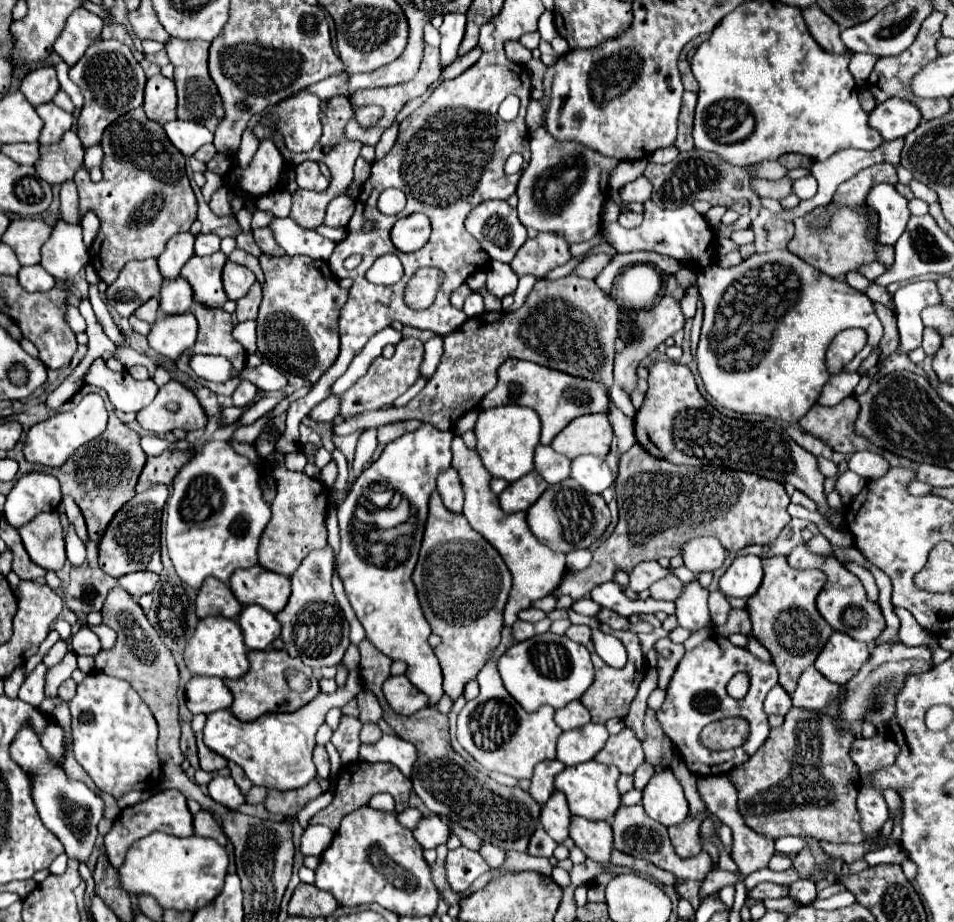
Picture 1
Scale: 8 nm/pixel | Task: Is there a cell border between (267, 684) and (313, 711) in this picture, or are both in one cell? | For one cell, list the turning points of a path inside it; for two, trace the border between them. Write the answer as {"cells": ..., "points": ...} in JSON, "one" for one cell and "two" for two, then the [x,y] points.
{"cells":"two","points":[[230,708],[231,713],[239,721],[251,722],[265,716],[267,713],[292,713],[306,705],[309,701],[312,701],[319,694],[320,690]]}

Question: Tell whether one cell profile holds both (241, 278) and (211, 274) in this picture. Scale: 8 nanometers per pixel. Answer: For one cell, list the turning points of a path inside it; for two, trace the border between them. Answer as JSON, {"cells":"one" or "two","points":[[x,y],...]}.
{"cells":"two","points":[[228,260],[225,263],[222,272],[223,287],[225,288],[225,293],[227,293],[228,299]]}

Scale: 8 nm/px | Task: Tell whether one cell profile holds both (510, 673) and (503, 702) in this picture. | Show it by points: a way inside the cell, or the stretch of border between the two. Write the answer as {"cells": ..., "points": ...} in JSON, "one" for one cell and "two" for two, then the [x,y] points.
{"cells":"two","points":[[496,660],[498,676],[501,676],[502,684],[509,692],[509,695],[525,711],[532,713],[533,711],[538,711],[543,706]]}

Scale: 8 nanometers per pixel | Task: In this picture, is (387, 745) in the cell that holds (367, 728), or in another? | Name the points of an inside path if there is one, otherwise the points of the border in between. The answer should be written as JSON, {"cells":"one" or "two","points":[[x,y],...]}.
{"cells":"two","points":[[362,744],[365,743],[366,745],[373,745],[373,743],[377,743],[377,741],[381,739],[381,735],[383,734]]}

